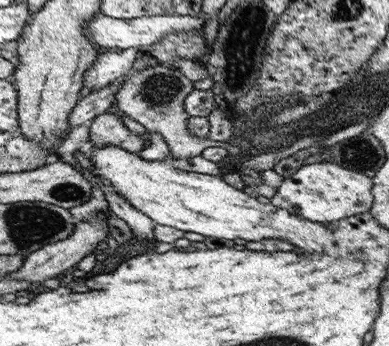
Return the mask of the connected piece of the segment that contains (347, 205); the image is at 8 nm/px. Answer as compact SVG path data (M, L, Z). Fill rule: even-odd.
M310 160L277 184L275 194L268 200L275 208L285 209L303 219L329 223L357 213L365 213L373 201L371 186L371 178L363 173L335 163Z

